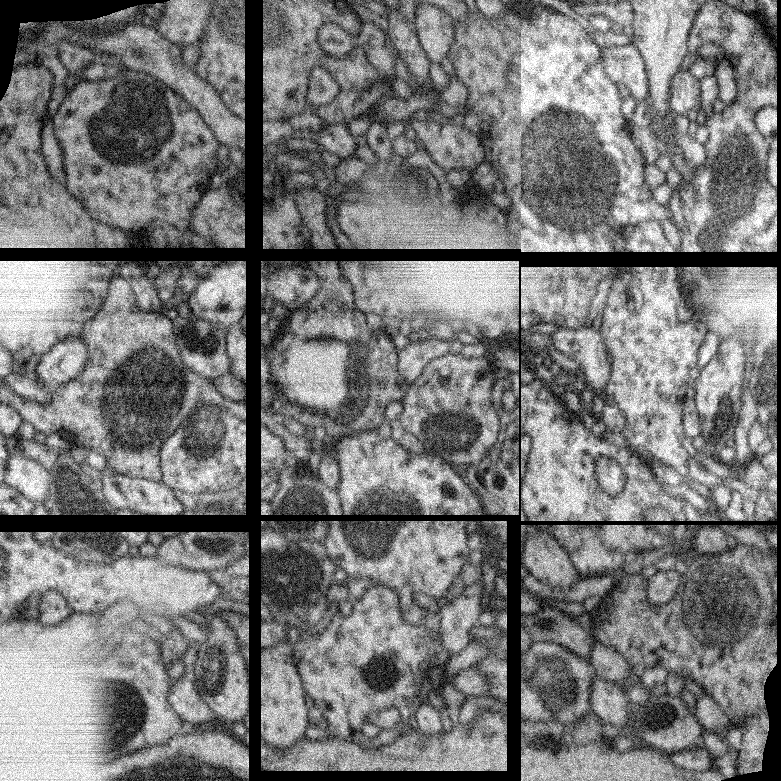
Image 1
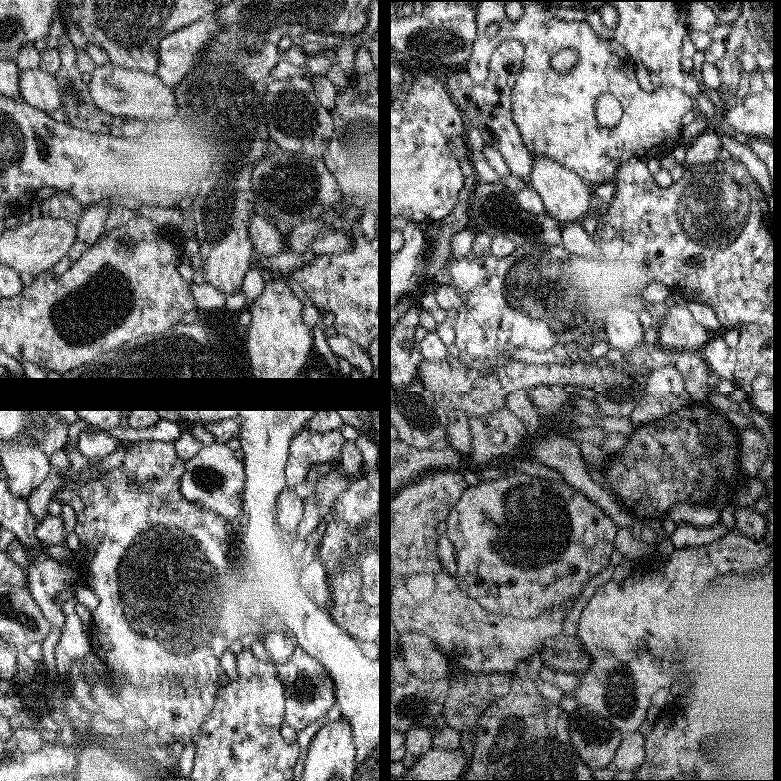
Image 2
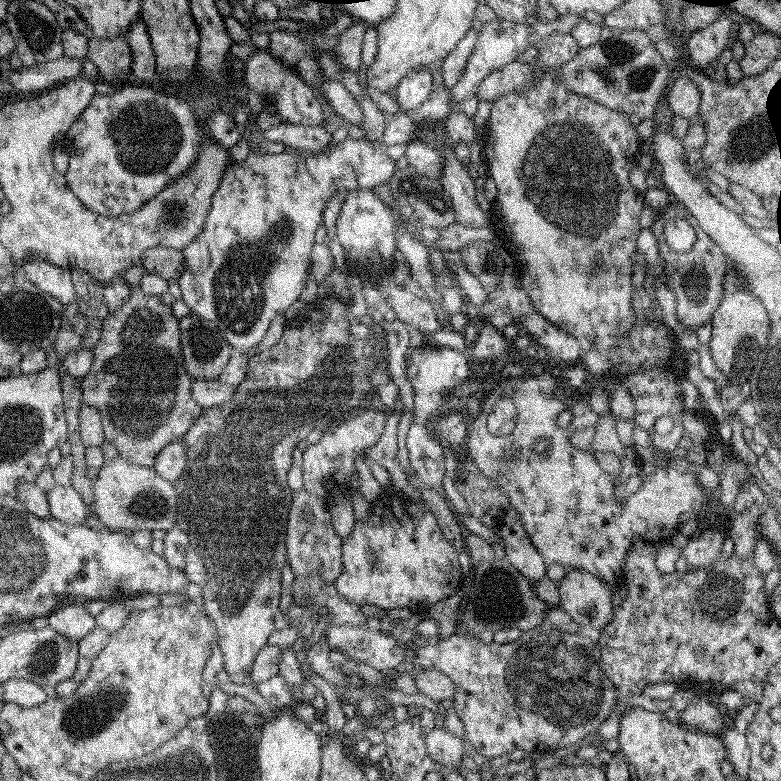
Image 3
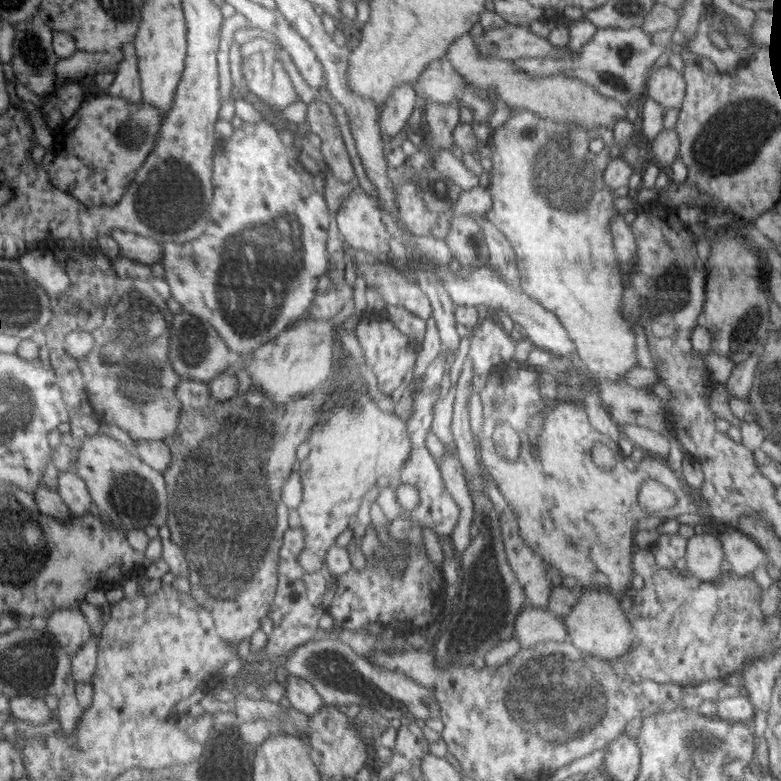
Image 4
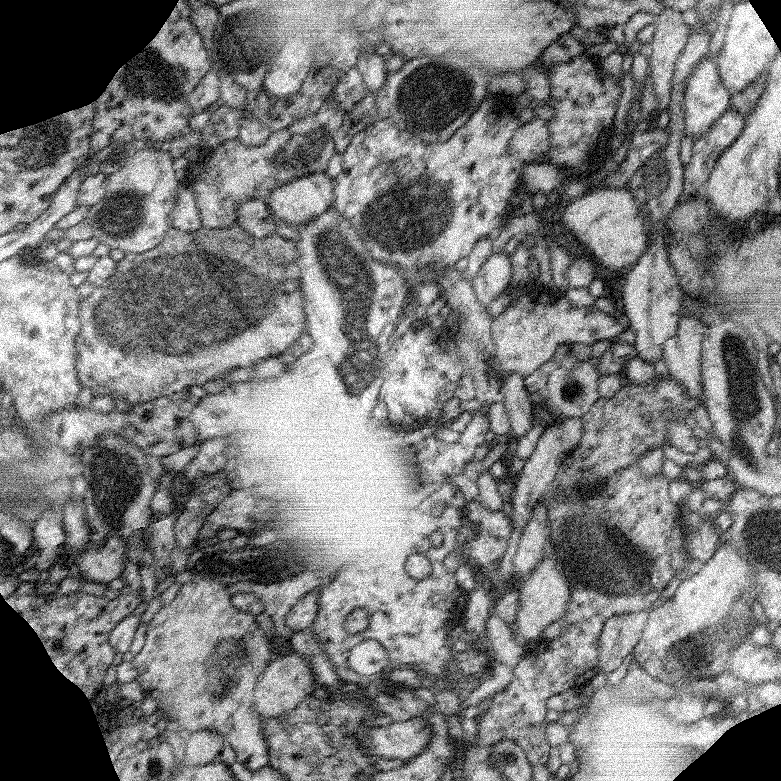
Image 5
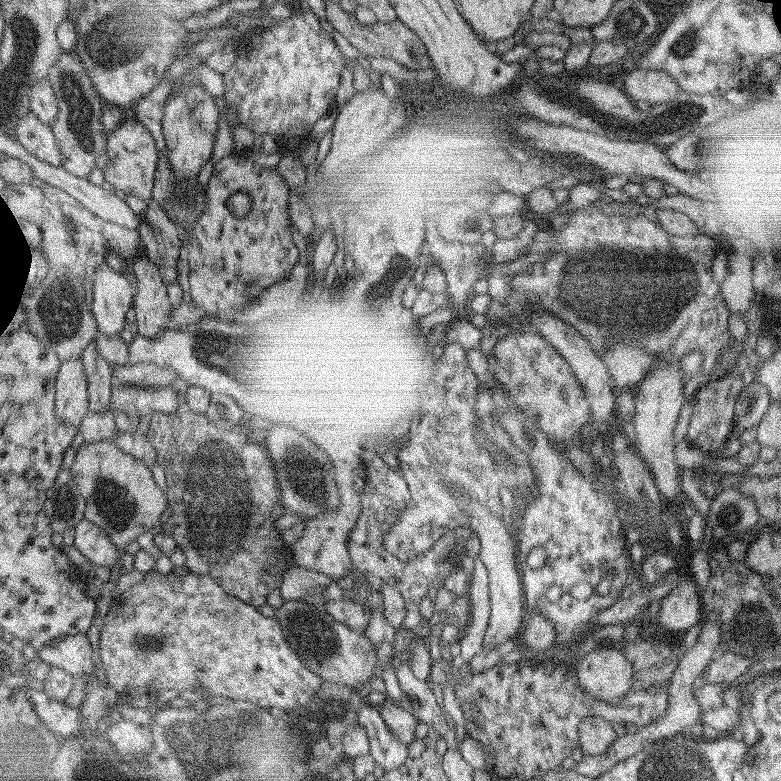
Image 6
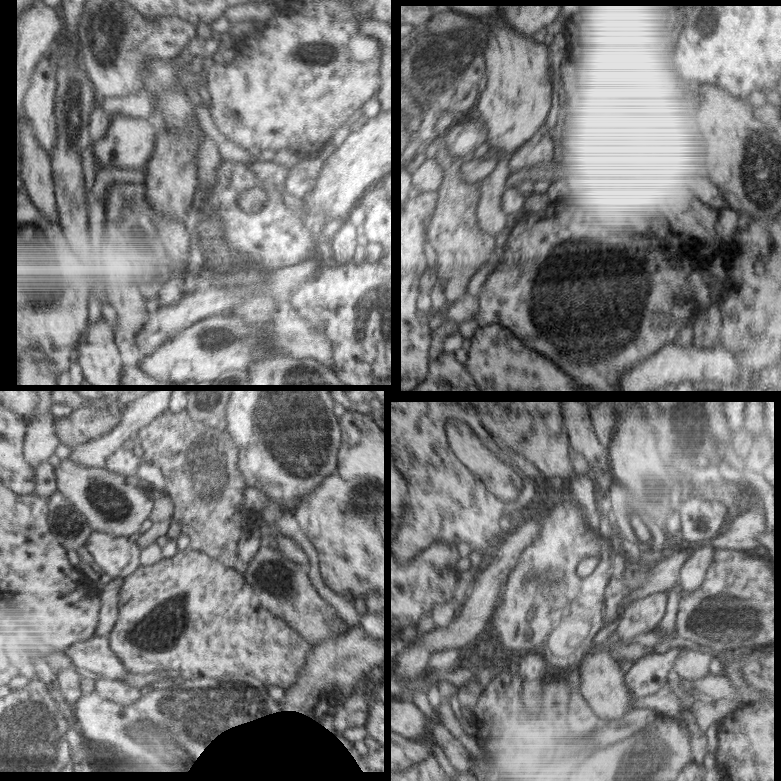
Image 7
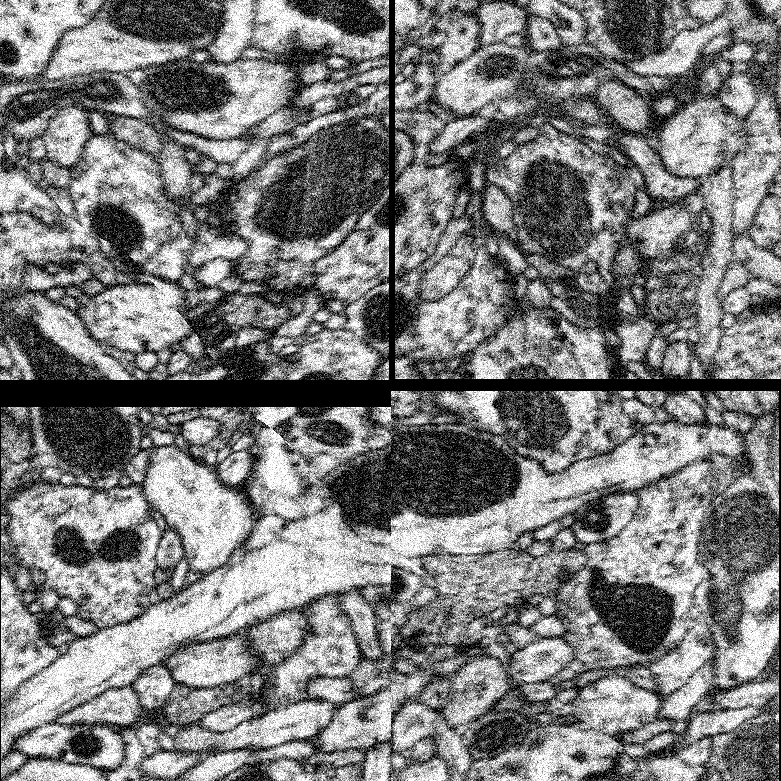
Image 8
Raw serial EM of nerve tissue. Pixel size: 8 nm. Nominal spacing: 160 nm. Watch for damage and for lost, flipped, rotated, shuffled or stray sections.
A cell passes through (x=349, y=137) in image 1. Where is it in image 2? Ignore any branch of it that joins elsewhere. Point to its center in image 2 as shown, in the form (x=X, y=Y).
(x=685, y=536)

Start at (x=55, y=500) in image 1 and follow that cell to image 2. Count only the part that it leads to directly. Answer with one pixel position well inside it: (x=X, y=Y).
(x=83, y=113)

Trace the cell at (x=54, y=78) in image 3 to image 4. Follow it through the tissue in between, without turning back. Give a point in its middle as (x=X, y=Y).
(x=82, y=64)

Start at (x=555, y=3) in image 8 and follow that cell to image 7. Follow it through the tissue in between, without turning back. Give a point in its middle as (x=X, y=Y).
(x=693, y=572)

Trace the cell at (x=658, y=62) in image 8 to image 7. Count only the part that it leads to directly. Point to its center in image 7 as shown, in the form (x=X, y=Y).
(x=693, y=665)

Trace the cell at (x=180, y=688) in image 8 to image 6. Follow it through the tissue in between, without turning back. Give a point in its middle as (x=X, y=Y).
(x=161, y=238)

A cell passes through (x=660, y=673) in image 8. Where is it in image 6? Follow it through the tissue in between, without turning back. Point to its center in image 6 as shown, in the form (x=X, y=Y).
(x=72, y=654)

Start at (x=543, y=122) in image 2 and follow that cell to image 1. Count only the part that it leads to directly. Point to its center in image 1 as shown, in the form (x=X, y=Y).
(x=559, y=492)

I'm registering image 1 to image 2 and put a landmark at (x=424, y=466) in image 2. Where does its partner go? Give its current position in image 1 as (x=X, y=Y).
(x=26, y=64)

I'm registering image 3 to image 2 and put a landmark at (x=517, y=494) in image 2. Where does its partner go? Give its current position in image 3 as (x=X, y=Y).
(x=135, y=105)

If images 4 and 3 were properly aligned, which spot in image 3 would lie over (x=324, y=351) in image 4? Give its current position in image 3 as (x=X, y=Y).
(x=314, y=339)

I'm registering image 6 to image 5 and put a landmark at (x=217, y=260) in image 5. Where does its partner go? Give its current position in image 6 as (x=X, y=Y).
(x=200, y=454)

